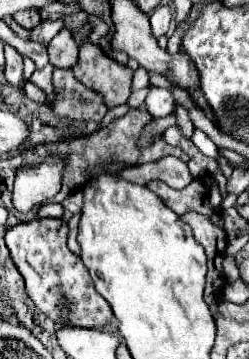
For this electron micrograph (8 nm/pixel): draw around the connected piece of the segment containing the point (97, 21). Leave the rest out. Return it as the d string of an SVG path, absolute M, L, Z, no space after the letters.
M90 16L89 20L93 26L89 39L93 44L98 44L101 38L109 34L109 27L102 19L96 16Z

